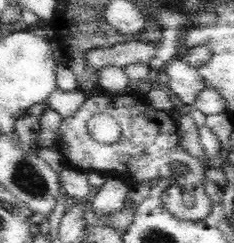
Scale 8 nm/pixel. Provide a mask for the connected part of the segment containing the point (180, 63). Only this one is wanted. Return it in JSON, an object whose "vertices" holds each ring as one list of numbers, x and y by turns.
{"vertices":[[172,59,164,67,164,71,169,76,169,82,165,86,175,97,176,102,194,105,198,93,206,88,199,70,182,59]]}

